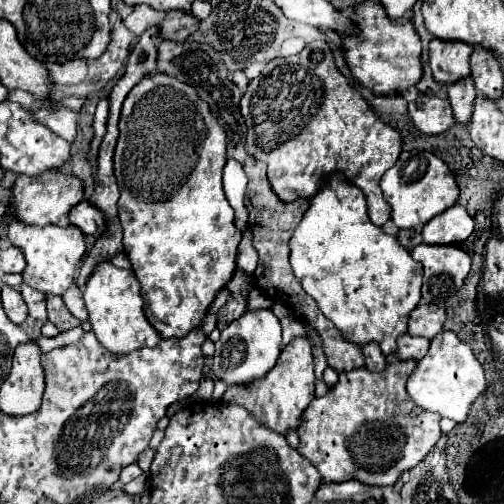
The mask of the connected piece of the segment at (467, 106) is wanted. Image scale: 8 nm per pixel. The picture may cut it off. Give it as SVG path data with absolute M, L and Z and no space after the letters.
M461 78L455 84L447 86L447 94L449 94L449 102L455 114L455 120L459 124L467 124L471 120L473 114L473 102L477 98L477 90L473 86L473 78Z

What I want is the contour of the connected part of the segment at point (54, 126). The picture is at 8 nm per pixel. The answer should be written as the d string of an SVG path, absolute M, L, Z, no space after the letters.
M41 106L39 110L33 112L33 118L47 126L49 130L53 130L57 136L65 138L67 142L73 142L75 138L75 126L77 126L77 120L75 120L75 112L71 112L69 108L65 106L59 106L59 108L45 108Z

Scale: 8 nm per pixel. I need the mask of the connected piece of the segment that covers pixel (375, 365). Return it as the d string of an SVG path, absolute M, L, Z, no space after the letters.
M375 342L363 344L361 350L363 350L363 356L365 356L365 368L367 368L367 370L375 370L375 372L383 370L383 366L385 366L387 362L385 362L385 356L383 356L383 352L379 350L379 346L375 346Z

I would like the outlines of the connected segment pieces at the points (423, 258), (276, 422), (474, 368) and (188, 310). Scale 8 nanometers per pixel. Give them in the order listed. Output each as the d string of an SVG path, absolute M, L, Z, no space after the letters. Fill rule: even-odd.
M419 244L411 256L423 264L421 304L443 306L449 296L457 294L471 270L469 254L457 246Z
M305 336L293 338L283 350L277 364L259 380L249 384L227 386L227 392L219 402L239 404L247 408L263 426L285 434L289 428L297 428L301 422L301 414L307 404L313 400L315 376L313 376L313 348Z
M441 332L431 340L427 354L417 362L417 368L407 380L407 392L411 400L427 412L435 412L443 418L463 422L469 414L471 402L485 390L485 374L471 352L471 348L461 342L453 332Z
M155 74L155 76L147 76L141 78L141 82L127 94L125 102L123 102L123 110L121 110L121 118L119 118L119 140L117 140L117 148L115 148L115 176L117 176L117 184L121 190L119 196L119 220L123 226L123 250L127 252L133 272L141 284L141 294L145 298L145 312L150 324L159 332L161 338L175 338L175 336L185 336L187 332L191 332L195 326L201 324L209 304L213 302L213 298L217 296L217 292L221 288L225 288L225 284L233 278L235 274L235 256L237 256L237 246L241 240L241 230L235 226L233 222L233 210L225 198L223 186L221 186L221 172L225 166L225 130L219 126L217 118L211 114L207 102L203 102L199 98L199 94L195 92L193 86L179 82L177 78L169 76L169 74ZM183 180L183 184L177 188L177 182Z

